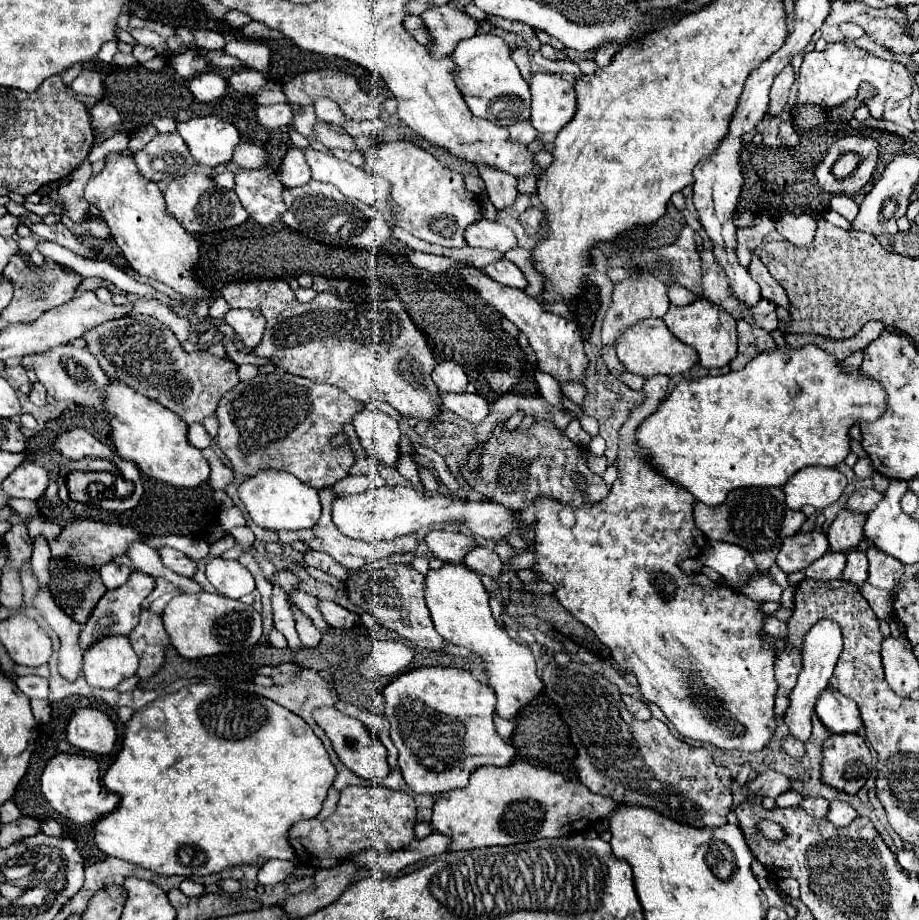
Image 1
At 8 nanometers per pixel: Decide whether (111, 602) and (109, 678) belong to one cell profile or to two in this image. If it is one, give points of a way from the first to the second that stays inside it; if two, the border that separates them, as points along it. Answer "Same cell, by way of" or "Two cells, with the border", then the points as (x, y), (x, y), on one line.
Two cells, with the border (83, 652), (86, 652), (88, 649), (91, 649), (92, 645), (99, 643), (102, 639), (111, 637), (112, 635), (127, 636)

